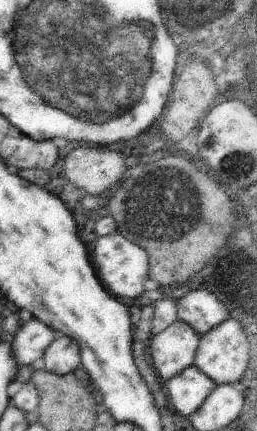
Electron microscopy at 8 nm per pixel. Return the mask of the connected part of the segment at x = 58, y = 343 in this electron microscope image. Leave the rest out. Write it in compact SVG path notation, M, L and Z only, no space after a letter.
M57 334L44 351L38 366L49 373L64 375L73 373L80 366L80 347L66 334Z

